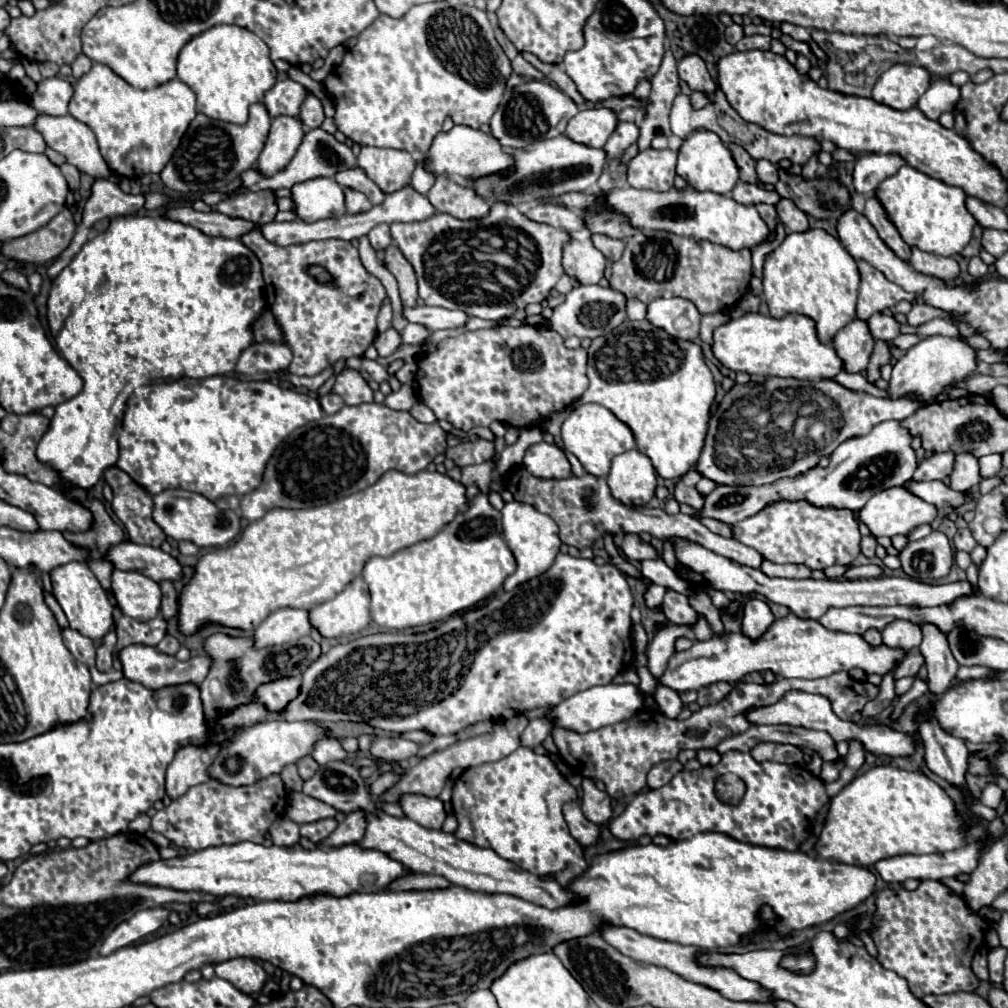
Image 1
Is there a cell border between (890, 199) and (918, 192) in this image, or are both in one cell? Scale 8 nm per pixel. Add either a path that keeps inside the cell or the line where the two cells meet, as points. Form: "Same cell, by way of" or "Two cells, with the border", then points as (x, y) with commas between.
Same cell, by way of (897, 201)

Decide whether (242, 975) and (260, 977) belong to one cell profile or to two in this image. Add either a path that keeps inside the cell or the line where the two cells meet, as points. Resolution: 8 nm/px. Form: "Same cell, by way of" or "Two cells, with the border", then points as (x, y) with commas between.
Same cell, by way of (251, 980)

